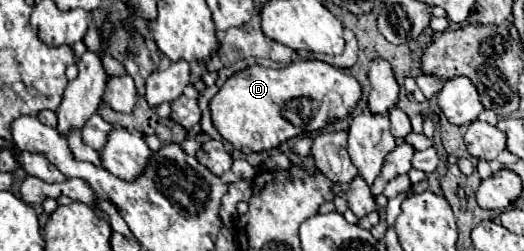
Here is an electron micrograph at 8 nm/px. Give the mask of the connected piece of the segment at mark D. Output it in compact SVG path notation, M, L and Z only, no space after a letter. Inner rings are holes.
M300 60L278 70L256 64L252 68L236 72L226 80L220 92L212 98L210 112L212 112L212 122L216 130L234 148L242 152L262 152L262 150L272 150L290 138L312 134L326 128L328 124L344 120L354 110L360 96L362 96L362 86L358 84L358 80L340 68L330 66L328 62Z

